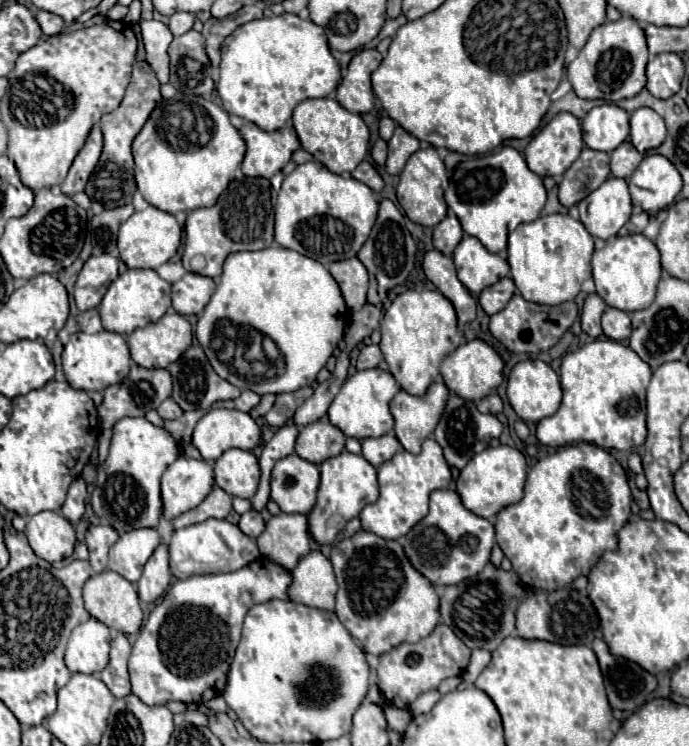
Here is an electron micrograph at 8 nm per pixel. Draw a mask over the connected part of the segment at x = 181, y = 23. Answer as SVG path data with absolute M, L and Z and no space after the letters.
M173 13L169 17L169 29L175 37L187 33L193 27L193 15L191 13Z

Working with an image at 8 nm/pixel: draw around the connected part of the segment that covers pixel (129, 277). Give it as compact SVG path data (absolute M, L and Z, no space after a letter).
M129 269L119 275L107 289L99 313L103 327L115 333L133 333L139 327L155 323L171 307L171 285L161 279L153 269Z

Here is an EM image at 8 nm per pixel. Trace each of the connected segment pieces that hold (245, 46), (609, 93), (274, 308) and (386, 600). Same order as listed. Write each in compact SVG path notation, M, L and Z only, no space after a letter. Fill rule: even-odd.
M283 13L275 17L263 17L249 21L237 27L221 45L221 65L219 65L219 81L217 93L221 97L223 107L239 115L251 123L257 123L263 131L277 131L289 119L297 103L311 97L327 97L331 95L341 81L341 69L337 59L331 55L331 47L327 43L325 29L315 25L313 21L303 21L293 13Z
M623 15L619 21L607 21L591 33L575 61L567 65L567 79L571 81L573 91L583 99L619 101L625 97L635 97L645 87L645 67L645 33L633 17Z
M267 247L253 253L231 253L225 259L221 281L197 321L195 335L219 377L237 385L239 389L251 389L257 395L279 395L303 389L317 379L319 371L327 365L333 349L343 337L347 319L349 311L345 307L341 289L321 263L285 247ZM265 339L273 339L279 351L269 353Z
M359 531L337 541L329 559L339 585L335 613L365 653L381 655L405 641L417 643L439 623L435 585L409 563L399 541L387 541Z

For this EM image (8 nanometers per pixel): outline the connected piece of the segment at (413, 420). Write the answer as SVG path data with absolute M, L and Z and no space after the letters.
M433 381L429 391L421 397L399 391L391 401L391 415L395 417L395 435L403 449L419 453L421 443L433 433L439 423L449 389L443 381Z

